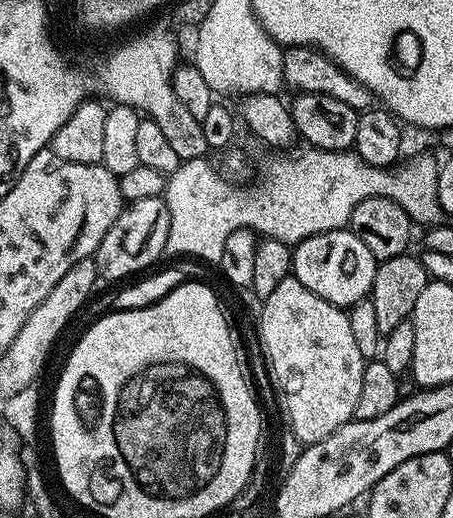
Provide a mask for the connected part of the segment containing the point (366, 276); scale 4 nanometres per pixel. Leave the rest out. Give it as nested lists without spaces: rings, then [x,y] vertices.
[[[350,228],[334,229],[313,235],[294,246],[291,254],[291,271],[301,283],[301,287],[309,287],[313,295],[321,295],[321,299],[344,311],[370,298],[376,268],[377,262],[373,251],[369,251],[369,247],[365,247],[365,243],[361,243],[361,239],[357,239],[357,235],[353,235]]]

